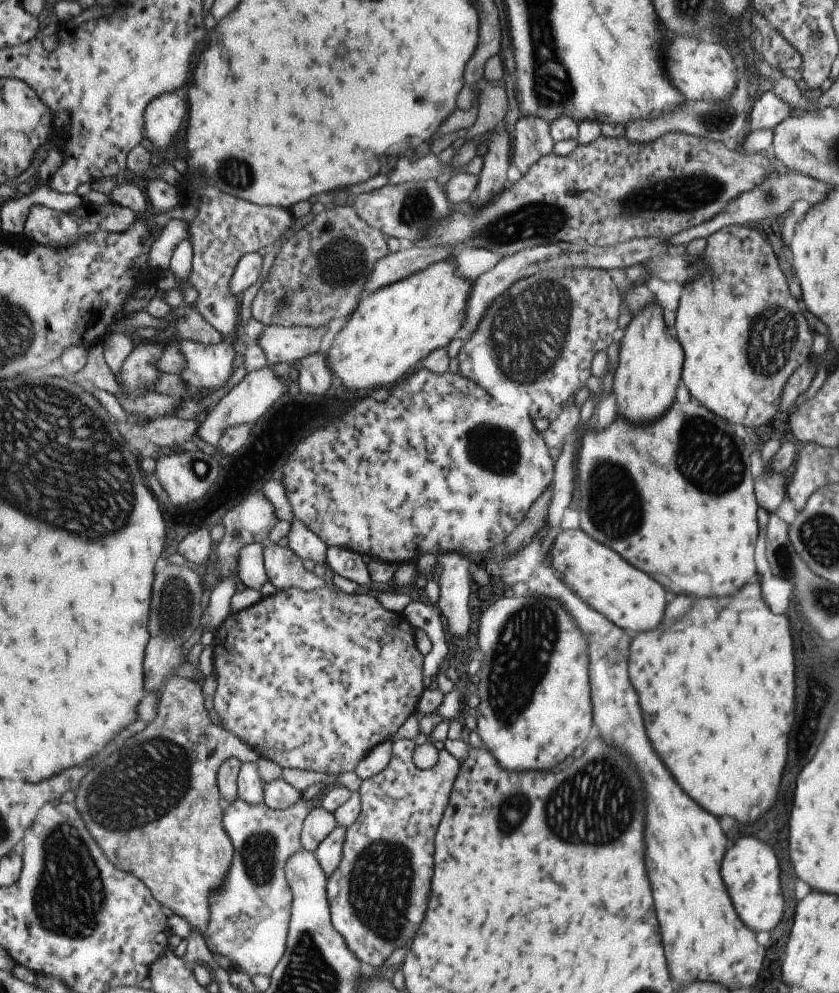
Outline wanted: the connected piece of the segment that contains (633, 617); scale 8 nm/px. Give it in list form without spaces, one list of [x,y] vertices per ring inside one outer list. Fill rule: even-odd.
[[[559,529],[548,548],[548,565],[573,594],[622,629],[651,630],[663,616],[663,588],[581,529]]]

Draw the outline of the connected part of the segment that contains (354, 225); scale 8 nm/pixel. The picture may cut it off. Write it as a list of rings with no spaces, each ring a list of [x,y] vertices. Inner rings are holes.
[[[349,203],[344,206],[326,205],[277,250],[269,271],[259,284],[259,292],[256,292],[255,300],[259,302],[252,300],[251,317],[263,325],[311,328],[327,325],[329,320],[347,317],[356,307],[359,298],[363,296],[362,286],[368,272],[372,271],[372,266],[381,257],[389,253],[385,242],[382,232],[363,222]]]

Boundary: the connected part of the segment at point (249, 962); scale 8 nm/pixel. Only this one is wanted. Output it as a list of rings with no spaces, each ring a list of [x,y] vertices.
[[[301,792],[300,797],[291,806],[281,810],[269,808],[263,802],[251,804],[239,796],[232,802],[222,803],[221,824],[231,841],[233,856],[220,889],[208,900],[208,921],[204,936],[211,955],[228,959],[237,971],[246,976],[261,974],[269,977],[283,956],[292,905],[292,894],[283,866],[295,851],[301,849],[299,833],[302,822],[313,806],[317,806],[316,798],[303,798]]]

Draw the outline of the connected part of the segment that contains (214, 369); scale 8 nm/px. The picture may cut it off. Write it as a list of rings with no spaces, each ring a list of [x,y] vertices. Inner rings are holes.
[[[232,339],[217,344],[203,345],[195,341],[181,341],[180,351],[185,359],[186,370],[179,378],[189,391],[189,399],[200,388],[214,391],[230,376],[234,351]]]

